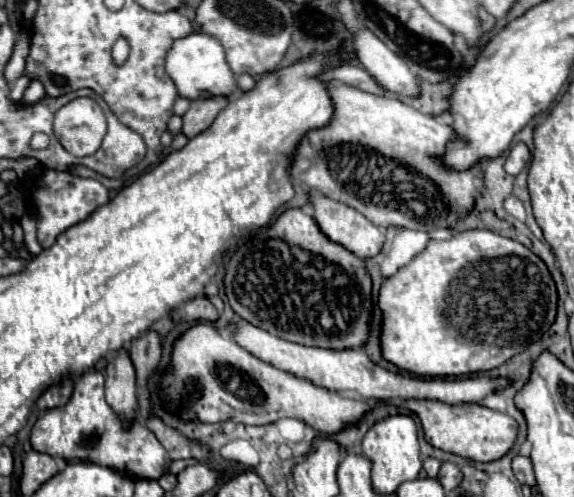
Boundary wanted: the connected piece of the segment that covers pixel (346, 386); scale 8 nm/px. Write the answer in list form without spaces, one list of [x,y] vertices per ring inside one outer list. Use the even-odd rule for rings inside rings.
[[[246,320],[234,322],[226,328],[232,332],[232,340],[236,340],[242,348],[252,352],[256,358],[276,366],[284,368],[284,372],[292,372],[296,376],[304,376],[312,380],[314,384],[320,384],[324,388],[332,388],[336,392],[356,392],[364,400],[408,400],[408,398],[428,398],[428,400],[440,400],[446,404],[464,404],[464,402],[476,402],[494,390],[508,386],[508,380],[504,378],[462,378],[462,380],[422,380],[408,374],[394,374],[388,372],[376,364],[370,362],[370,358],[360,348],[344,348],[344,350],[328,350],[328,348],[314,348],[304,346],[296,342],[288,342],[284,338],[272,336],[270,332],[252,326]]]

